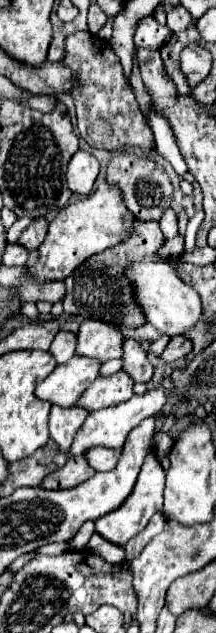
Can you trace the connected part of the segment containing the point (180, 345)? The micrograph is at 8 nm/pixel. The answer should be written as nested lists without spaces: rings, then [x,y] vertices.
[[[173,336],[171,342],[167,344],[167,348],[163,350],[161,358],[163,358],[165,362],[173,362],[173,360],[177,360],[177,358],[187,356],[191,350],[193,350],[193,342],[191,342],[187,336]]]

